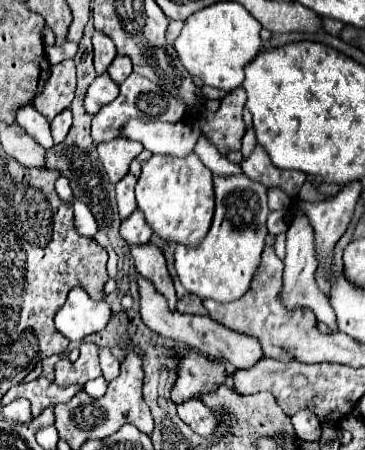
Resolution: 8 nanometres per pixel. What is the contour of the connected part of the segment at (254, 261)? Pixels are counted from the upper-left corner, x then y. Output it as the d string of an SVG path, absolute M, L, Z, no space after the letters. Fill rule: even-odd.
M232 174L232 176L214 176L214 196L216 196L216 212L212 220L212 228L206 234L206 238L196 246L184 246L180 244L176 248L176 272L182 282L182 286L196 294L198 298L212 298L216 302L232 302L244 296L250 288L252 272L260 264L260 254L266 240L266 216L268 216L268 204L266 204L266 188L260 182L250 180L246 174Z

